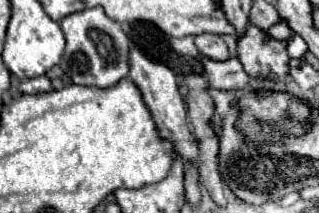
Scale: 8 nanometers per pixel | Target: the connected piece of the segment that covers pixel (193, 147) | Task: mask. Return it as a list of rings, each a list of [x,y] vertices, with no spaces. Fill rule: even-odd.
[[[130,45],[130,73],[128,77],[140,87],[142,95],[144,95],[144,101],[146,105],[150,107],[152,111],[152,117],[158,125],[158,131],[160,131],[160,137],[166,137],[166,139],[172,139],[174,141],[174,151],[186,161],[196,161],[198,157],[198,143],[190,131],[190,121],[188,121],[188,115],[186,115],[186,105],[178,93],[178,81],[176,81],[176,75],[162,63],[154,63],[152,59],[148,59],[138,47]]]

